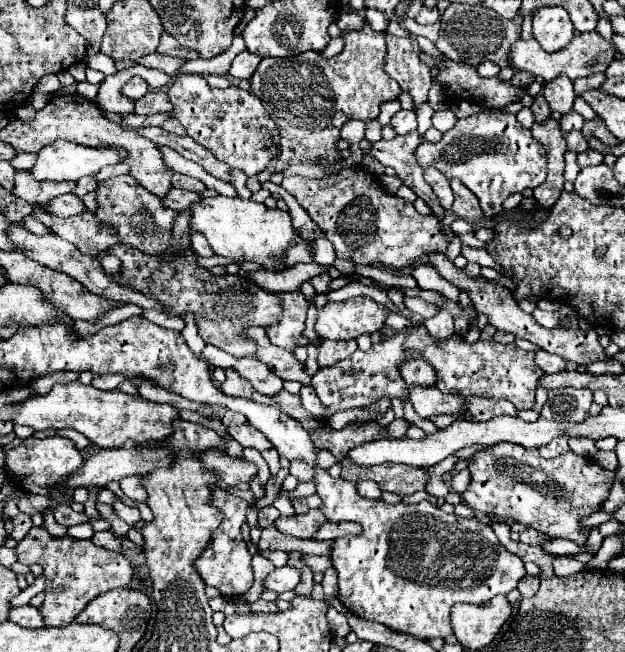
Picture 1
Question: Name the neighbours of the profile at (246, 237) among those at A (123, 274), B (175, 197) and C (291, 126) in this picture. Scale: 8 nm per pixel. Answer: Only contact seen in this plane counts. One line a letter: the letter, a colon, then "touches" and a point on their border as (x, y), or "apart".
A: touches (189, 220)
B: touches (196, 203)
C: apart

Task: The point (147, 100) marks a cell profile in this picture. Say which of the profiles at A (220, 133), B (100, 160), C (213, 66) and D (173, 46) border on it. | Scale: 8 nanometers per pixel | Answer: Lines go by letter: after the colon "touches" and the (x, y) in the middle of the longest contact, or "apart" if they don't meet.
A: touches (169, 99)
B: apart
C: apart
D: apart

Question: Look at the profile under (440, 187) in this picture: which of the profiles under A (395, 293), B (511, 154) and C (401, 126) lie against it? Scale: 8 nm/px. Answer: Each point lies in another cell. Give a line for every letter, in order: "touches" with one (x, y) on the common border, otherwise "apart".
A: apart
B: touches (438, 170)
C: apart

